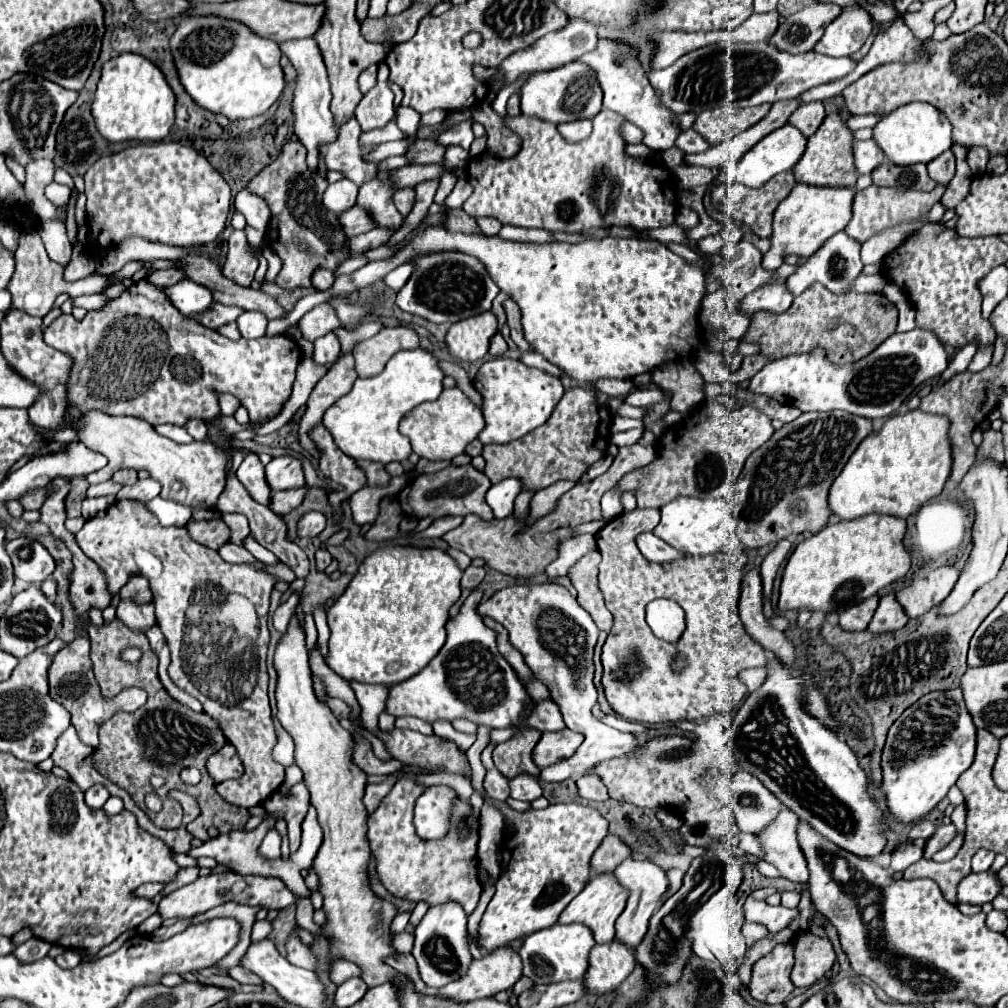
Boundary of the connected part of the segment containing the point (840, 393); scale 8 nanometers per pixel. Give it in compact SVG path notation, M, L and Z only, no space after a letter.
M914 328L910 332L892 334L864 360L848 366L836 366L826 360L824 350L788 356L788 362L776 362L776 372L758 372L748 388L776 398L782 404L800 408L802 412L844 410L864 418L888 418L928 378L940 376L948 366L948 354L940 340L928 332Z

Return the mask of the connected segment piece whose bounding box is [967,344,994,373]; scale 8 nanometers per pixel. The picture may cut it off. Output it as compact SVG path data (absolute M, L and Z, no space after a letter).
M992 344L992 346L979 349L967 369L975 373L986 368L991 363L993 351L994 344Z

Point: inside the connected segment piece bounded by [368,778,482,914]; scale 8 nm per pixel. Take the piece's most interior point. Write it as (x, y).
(409, 867)

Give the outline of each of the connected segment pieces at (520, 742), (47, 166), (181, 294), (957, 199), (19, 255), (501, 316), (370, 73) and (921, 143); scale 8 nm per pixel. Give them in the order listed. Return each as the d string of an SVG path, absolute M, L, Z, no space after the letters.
M520 730L514 738L510 738L504 744L498 744L494 748L494 764L496 768L506 776L514 778L520 772L530 772L534 776L540 774L540 770L534 766L530 754L534 746L540 740L540 732L536 730Z
M30 160L26 164L26 198L32 210L39 214L41 222L58 218L64 219L67 215L67 208L58 208L44 195L44 186L52 182L54 176L54 164L52 160Z
M182 280L174 286L168 286L166 294L172 304L184 314L200 314L210 310L214 304L210 288L206 288L204 284L194 284L194 280Z
M954 148L954 154L956 154L956 176L950 180L950 184L946 186L946 192L942 196L942 204L946 208L954 208L958 206L970 192L970 182L972 182L972 170L970 166L966 164L966 158L964 156L964 150L962 148Z
M36 228L22 230L20 246L14 254L14 260L16 260L16 268L14 268L12 280L8 284L8 290L12 292L12 308L24 310L30 316L46 316L52 310L56 296L62 292L66 292L70 298L74 298L74 296L84 296L84 294L100 294L106 290L106 286L110 286L110 274L100 274L100 272L94 272L78 282L64 282L62 266L46 256L42 238L38 236Z
M499 292L497 297L494 299L491 307L491 312L498 319L498 330L501 331L503 325L506 322L506 315L503 310L502 304L508 298L508 295L504 292Z
M368 66L360 78L358 78L358 84L360 84L360 90L366 94L370 92L374 86L376 86L376 72L378 72L378 66Z
M912 102L906 106L898 106L888 116L884 116L872 128L872 132L874 132L872 134L874 142L882 148L886 158L898 166L910 166L918 162L928 164L930 160L950 150L952 146L952 138L950 138L952 126L948 118L942 112L938 112L932 104L926 104L926 102Z

